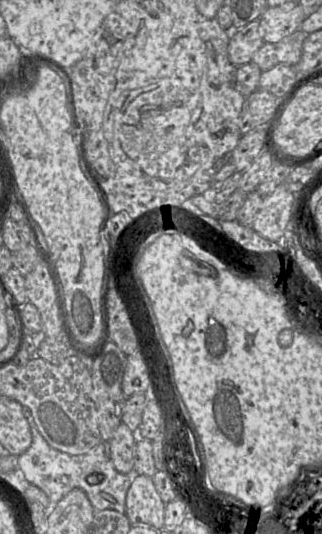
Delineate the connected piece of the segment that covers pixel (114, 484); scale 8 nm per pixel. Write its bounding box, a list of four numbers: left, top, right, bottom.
[17,416,139,513]

